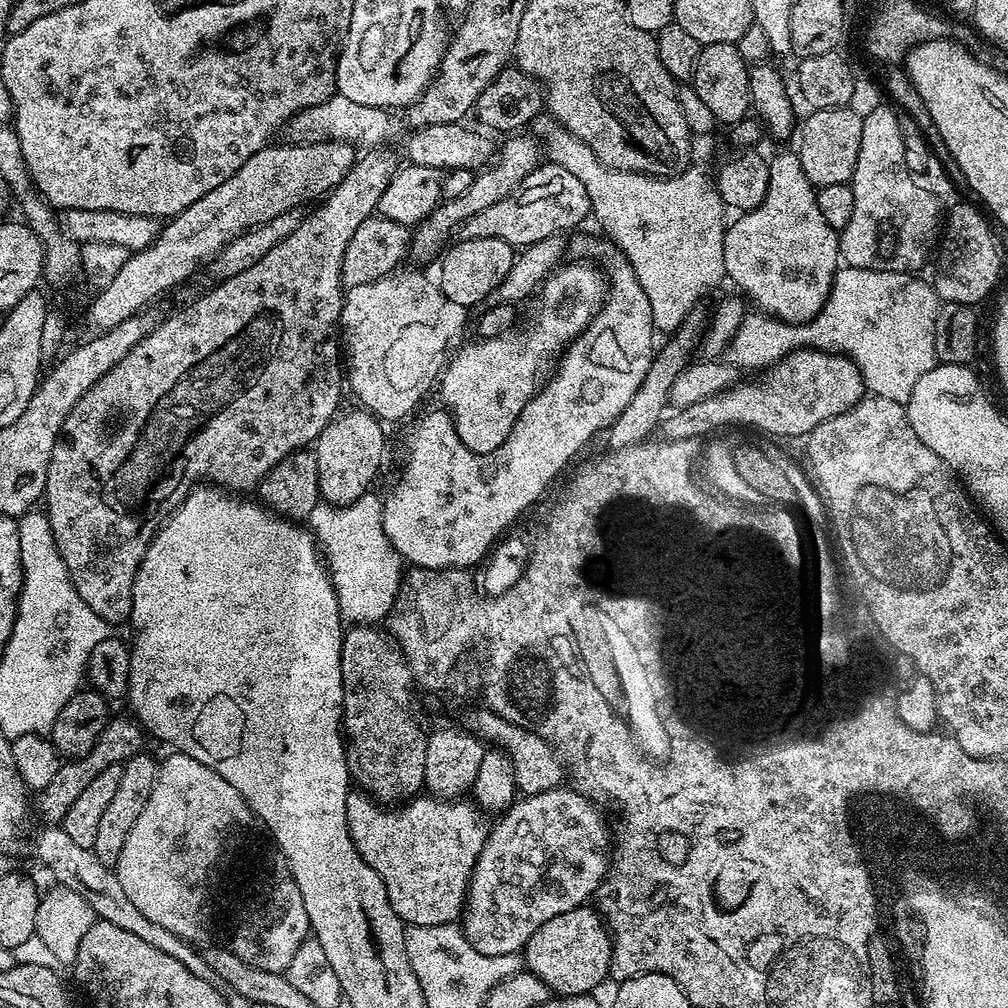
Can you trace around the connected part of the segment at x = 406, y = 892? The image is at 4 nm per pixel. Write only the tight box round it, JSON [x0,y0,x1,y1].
[346,791,489,926]

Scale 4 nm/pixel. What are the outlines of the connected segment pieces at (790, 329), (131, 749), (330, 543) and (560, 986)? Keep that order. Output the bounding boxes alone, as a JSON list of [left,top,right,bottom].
[[726,266,938,404],[34,719,145,826],[306,494,402,625],[522,906,612,997]]

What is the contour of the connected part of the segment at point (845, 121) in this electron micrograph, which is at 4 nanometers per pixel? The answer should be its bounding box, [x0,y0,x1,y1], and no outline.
[798,107,864,188]

